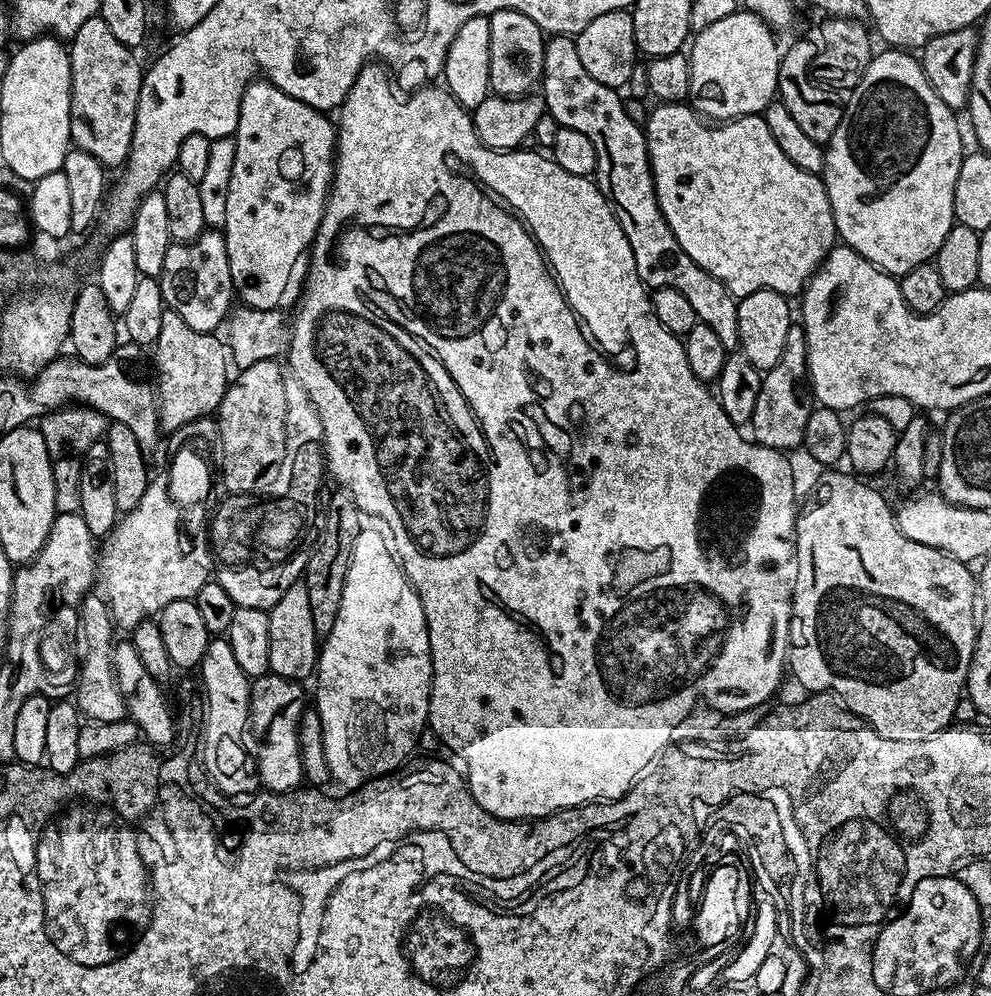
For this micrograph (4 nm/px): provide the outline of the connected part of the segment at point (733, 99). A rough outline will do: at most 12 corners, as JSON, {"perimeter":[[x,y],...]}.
{"perimeter":[[738,10],[695,33],[688,100],[712,122],[778,96],[777,33]]}

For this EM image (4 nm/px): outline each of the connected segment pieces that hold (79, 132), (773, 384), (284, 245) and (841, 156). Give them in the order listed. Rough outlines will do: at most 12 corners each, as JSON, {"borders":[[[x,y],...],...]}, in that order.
{"borders":[[[98,14],[70,41],[72,138],[108,170],[144,76]],[[803,327],[763,373],[751,439],[799,449],[810,404]],[[267,78],[242,94],[222,235],[275,309],[324,217],[337,125]],[[908,50],[847,93],[822,179],[889,274],[950,234],[957,113]]]}

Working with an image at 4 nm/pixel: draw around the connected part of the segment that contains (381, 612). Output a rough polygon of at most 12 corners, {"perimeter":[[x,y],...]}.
{"perimeter":[[361,527],[314,673],[344,790],[428,723],[422,602]]}

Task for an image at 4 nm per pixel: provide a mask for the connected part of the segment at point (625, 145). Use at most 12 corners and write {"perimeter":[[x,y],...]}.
{"perimeter":[[544,42],[544,107],[590,138],[594,179],[649,289],[686,294],[724,349],[737,301],[684,253],[658,206],[644,129]]}

